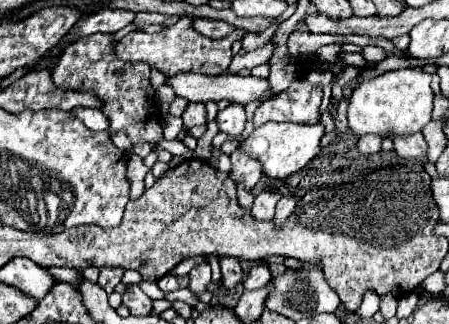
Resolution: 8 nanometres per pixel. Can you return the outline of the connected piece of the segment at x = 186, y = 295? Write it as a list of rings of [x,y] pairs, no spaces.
[[[189,289],[171,291],[171,293],[167,293],[167,295],[165,295],[165,299],[167,299],[167,301],[171,301],[171,299],[173,299],[173,301],[185,301],[185,303],[187,303],[187,305],[191,305],[191,307],[197,303],[197,297],[195,297]]]

